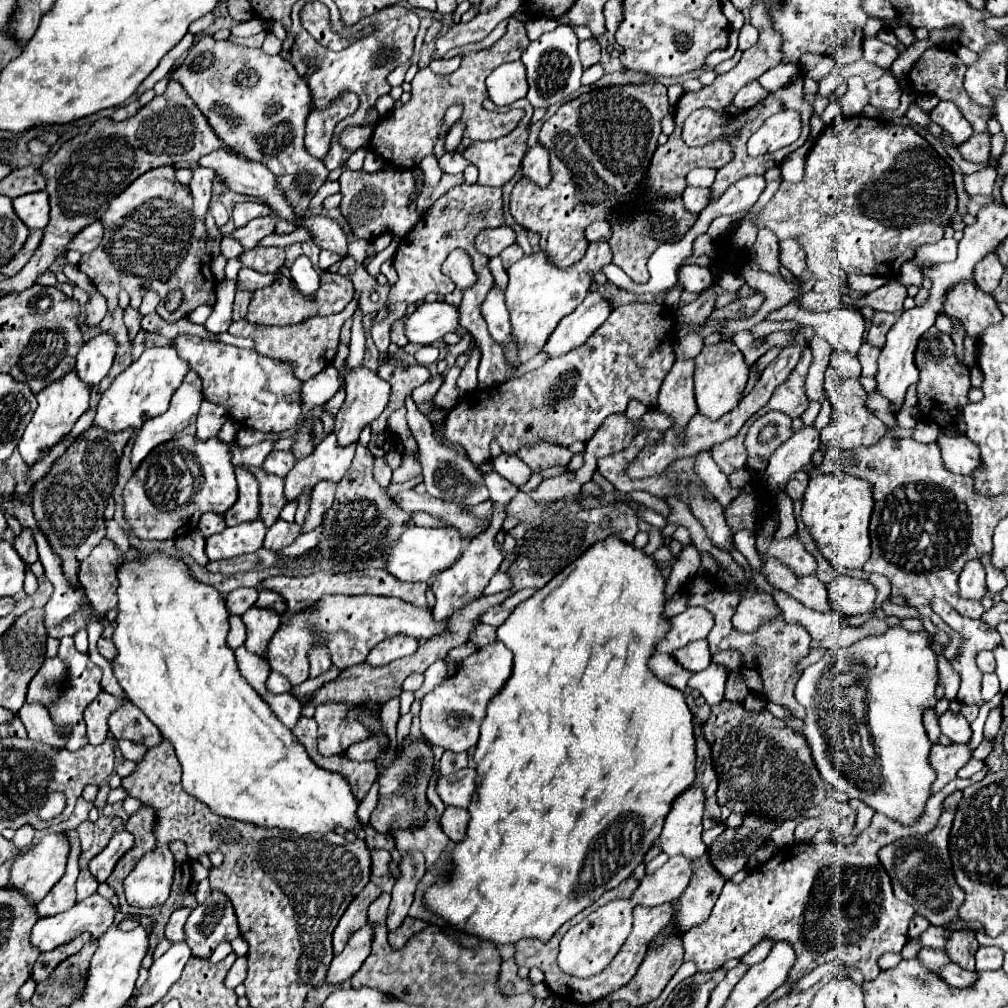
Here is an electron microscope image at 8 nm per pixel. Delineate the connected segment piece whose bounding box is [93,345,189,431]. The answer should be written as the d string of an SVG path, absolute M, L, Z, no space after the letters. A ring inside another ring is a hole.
M173 345L145 349L143 355L137 361L133 361L131 367L127 367L103 393L93 425L103 427L107 431L141 427L143 421L167 411L173 393L177 391L187 373L189 373L189 363L185 363L185 359L177 355L177 349Z

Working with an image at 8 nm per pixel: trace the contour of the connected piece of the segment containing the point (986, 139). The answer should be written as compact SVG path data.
M973 133L969 141L961 143L959 151L963 155L963 159L973 161L973 163L985 163L989 159L989 147L991 147L991 135L977 135Z

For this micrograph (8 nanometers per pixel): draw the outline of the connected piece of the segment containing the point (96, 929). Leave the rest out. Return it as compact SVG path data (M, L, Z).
M93 893L91 897L75 903L69 911L61 913L61 915L49 915L47 919L39 919L33 925L31 931L31 943L39 949L39 951L51 951L53 947L59 947L63 943L69 943L73 937L77 937L83 931L89 931L93 937L99 937L107 931L107 927L115 925L115 907L111 905L109 899L101 897L99 893Z

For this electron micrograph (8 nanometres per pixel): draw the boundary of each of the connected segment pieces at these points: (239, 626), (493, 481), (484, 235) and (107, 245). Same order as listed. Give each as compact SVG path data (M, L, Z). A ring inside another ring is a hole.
M231 617L231 631L227 635L227 645L231 649L237 649L245 643L245 623L241 617Z
M479 471L479 473L481 473L481 477L483 477L483 481L485 481L485 485L487 485L489 493L491 493L491 499L493 499L495 505L497 505L495 515L493 515L493 519L491 519L491 525L501 525L503 519L505 519L503 507L519 493L519 487L513 485L513 483L509 483L507 479L499 477L495 471L489 471L489 473Z
M497 227L497 229L485 229L479 233L475 245L477 249L487 257L497 257L503 249L513 245L517 239L515 231L511 227Z
M171 165L157 167L157 169L143 173L117 199L111 201L109 209L101 217L101 221L105 225L105 235L103 235L101 245L93 253L83 255L77 265L97 285L99 293L107 299L109 309L115 309L117 293L121 289L125 289L131 295L131 307L139 309L141 297L143 297L143 293L141 293L143 287L151 287L163 297L163 303L159 303L157 313L165 321L177 321L181 317L187 317L201 303L215 303L215 291L213 291L215 277L209 267L211 255L207 253L207 247L205 247L207 233L205 233L203 223L195 223L195 217L191 213L191 205L193 205L193 197L191 197L189 187L177 183L175 167L171 167ZM171 291L183 293L183 301L177 311L167 311L167 307L165 307L167 295Z

